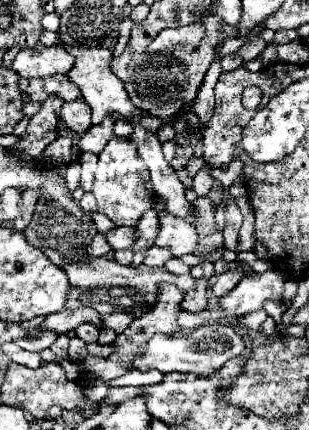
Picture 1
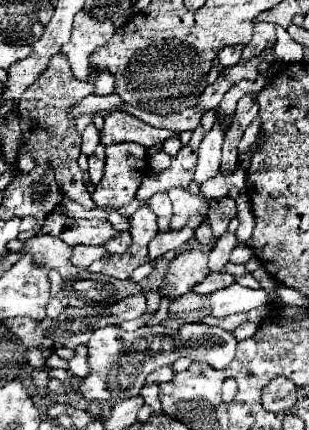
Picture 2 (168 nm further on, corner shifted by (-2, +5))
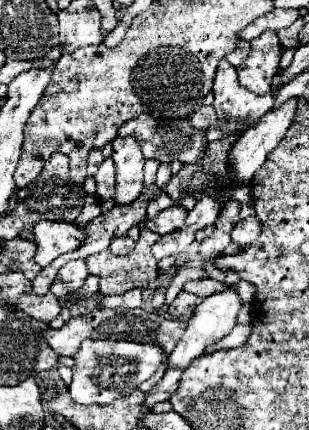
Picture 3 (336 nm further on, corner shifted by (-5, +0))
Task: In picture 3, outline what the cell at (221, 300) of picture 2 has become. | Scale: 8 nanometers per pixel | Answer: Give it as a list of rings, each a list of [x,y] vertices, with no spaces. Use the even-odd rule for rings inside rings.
[[[232,288],[204,298],[204,300],[196,306],[192,318],[188,320],[188,328],[186,328],[180,344],[176,344],[172,356],[168,356],[168,364],[172,364],[174,368],[180,368],[180,370],[186,370],[188,364],[190,364],[196,356],[200,356],[208,346],[212,346],[214,342],[218,342],[218,340],[222,340],[222,338],[226,338],[226,336],[230,334],[230,330],[232,330],[234,324],[236,324],[236,316],[238,316],[240,308],[242,308],[242,300],[240,300],[240,296],[238,296]]]

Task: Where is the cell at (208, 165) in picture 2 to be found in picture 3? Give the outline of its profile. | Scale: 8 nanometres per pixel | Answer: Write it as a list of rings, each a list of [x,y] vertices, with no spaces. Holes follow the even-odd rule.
[[[224,58],[218,64],[216,78],[214,78],[214,108],[218,112],[218,120],[248,120],[252,118],[254,124],[274,106],[276,90],[282,86],[282,78],[276,76],[272,80],[272,92],[264,96],[252,96],[240,82],[236,80],[236,68]]]

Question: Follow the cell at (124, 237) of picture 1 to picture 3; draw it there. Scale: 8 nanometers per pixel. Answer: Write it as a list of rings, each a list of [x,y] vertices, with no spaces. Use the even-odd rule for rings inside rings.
[[[40,220],[34,226],[34,236],[36,236],[34,260],[36,264],[40,264],[40,268],[48,266],[60,254],[80,248],[80,244],[84,242],[84,230],[78,228],[76,224],[50,222],[50,220]]]

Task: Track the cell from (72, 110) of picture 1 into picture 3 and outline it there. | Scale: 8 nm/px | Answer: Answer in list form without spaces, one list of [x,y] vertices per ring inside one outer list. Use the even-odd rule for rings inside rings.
[[[92,150],[92,152],[88,154],[88,176],[94,176],[102,162],[104,162],[102,152],[100,152],[100,150]]]

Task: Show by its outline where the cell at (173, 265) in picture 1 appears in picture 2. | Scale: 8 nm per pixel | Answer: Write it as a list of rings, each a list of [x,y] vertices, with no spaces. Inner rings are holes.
[[[149,259],[149,261],[147,261],[147,263],[143,263],[141,267],[137,267],[137,269],[135,269],[135,271],[133,271],[133,273],[129,276],[129,279],[137,282],[145,279],[145,277],[147,277],[149,273],[155,269],[157,261],[159,261],[159,259]]]

